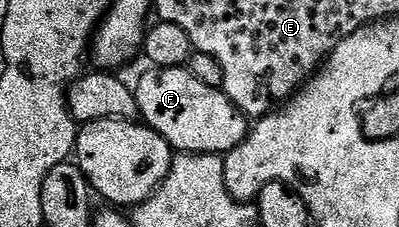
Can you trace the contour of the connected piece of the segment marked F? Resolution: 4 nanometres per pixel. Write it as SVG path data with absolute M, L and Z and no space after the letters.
M185 68L145 69L147 72L133 85L138 103L139 117L154 128L170 144L175 153L225 154L240 141L248 131L247 117L235 106L221 88L204 86L200 78Z

